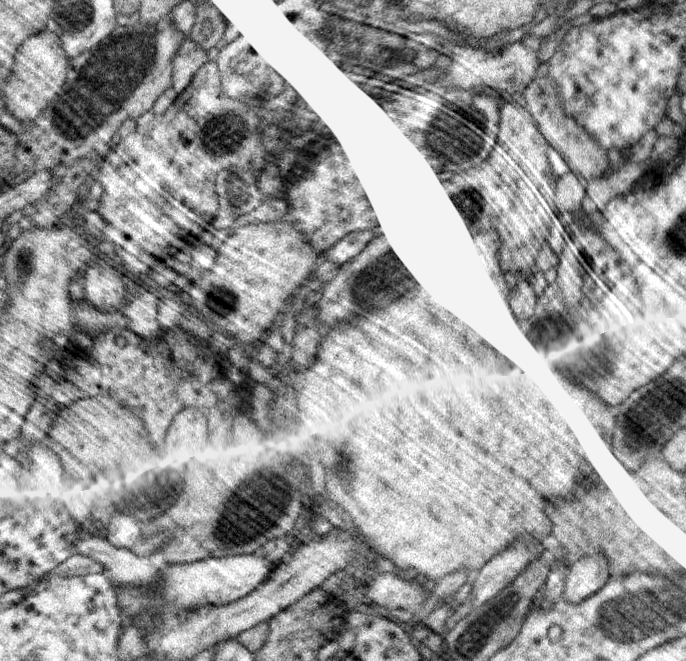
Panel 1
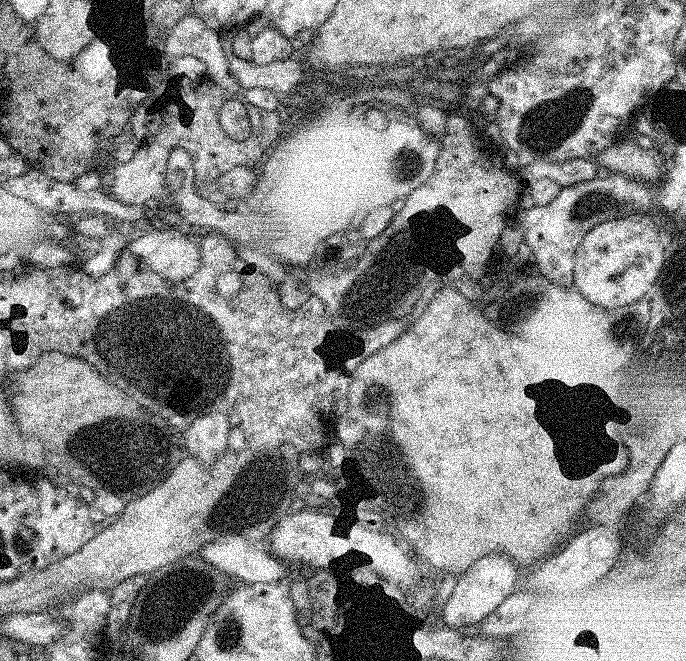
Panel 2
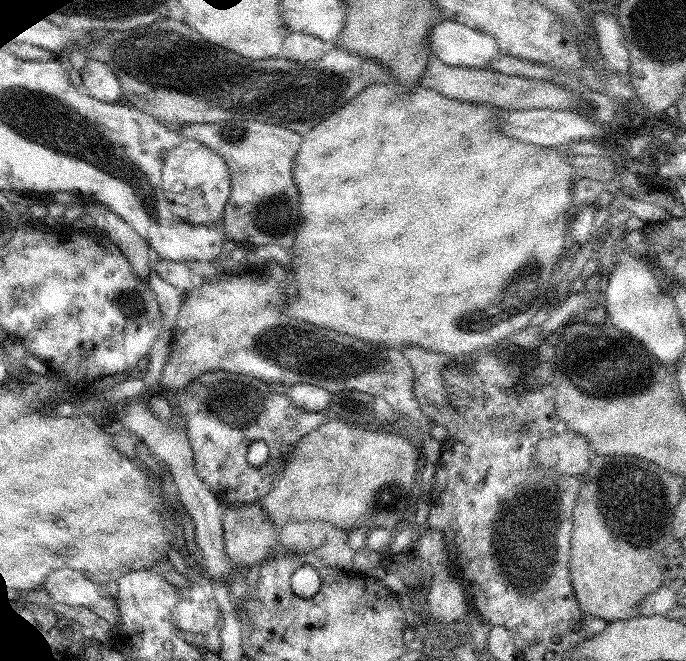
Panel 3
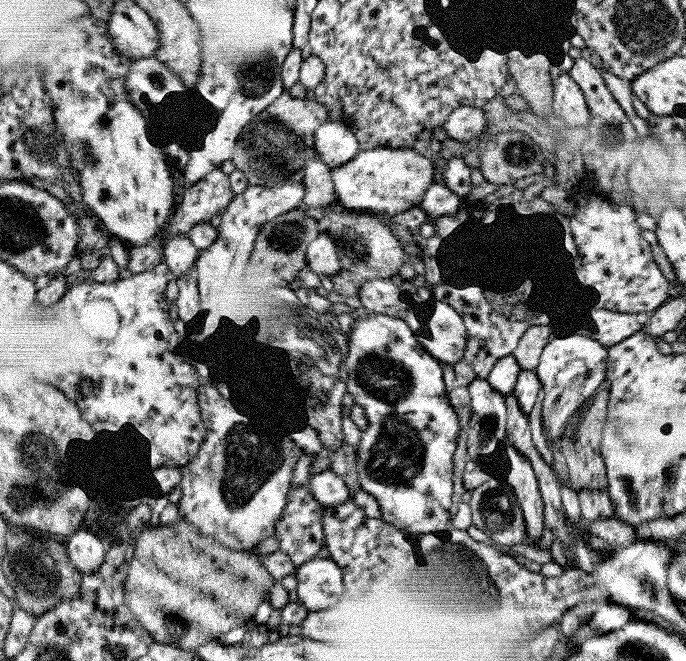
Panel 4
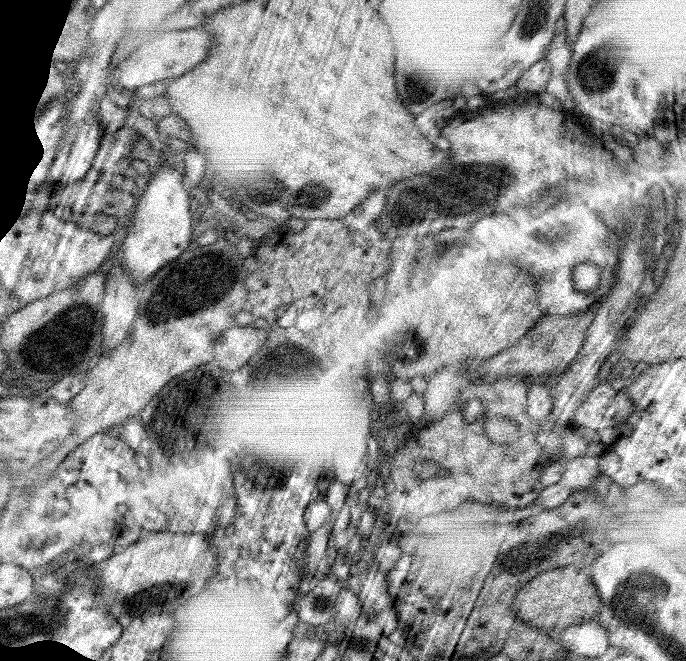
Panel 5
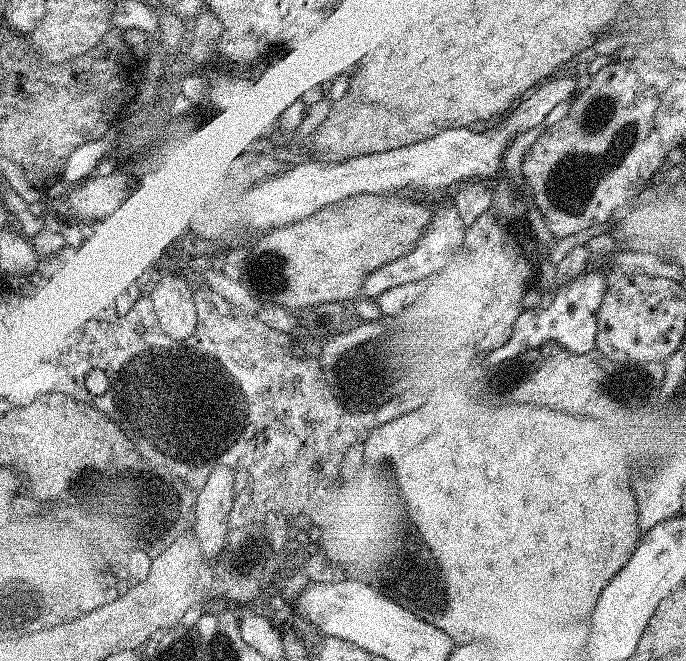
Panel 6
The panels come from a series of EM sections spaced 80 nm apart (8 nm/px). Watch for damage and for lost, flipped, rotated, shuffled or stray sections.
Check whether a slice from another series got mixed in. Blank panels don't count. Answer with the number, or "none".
4

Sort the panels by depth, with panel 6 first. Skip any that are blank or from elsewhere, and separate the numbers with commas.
6, 2, 5, 3, 1

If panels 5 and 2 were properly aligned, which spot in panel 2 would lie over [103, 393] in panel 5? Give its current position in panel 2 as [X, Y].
[140, 546]

